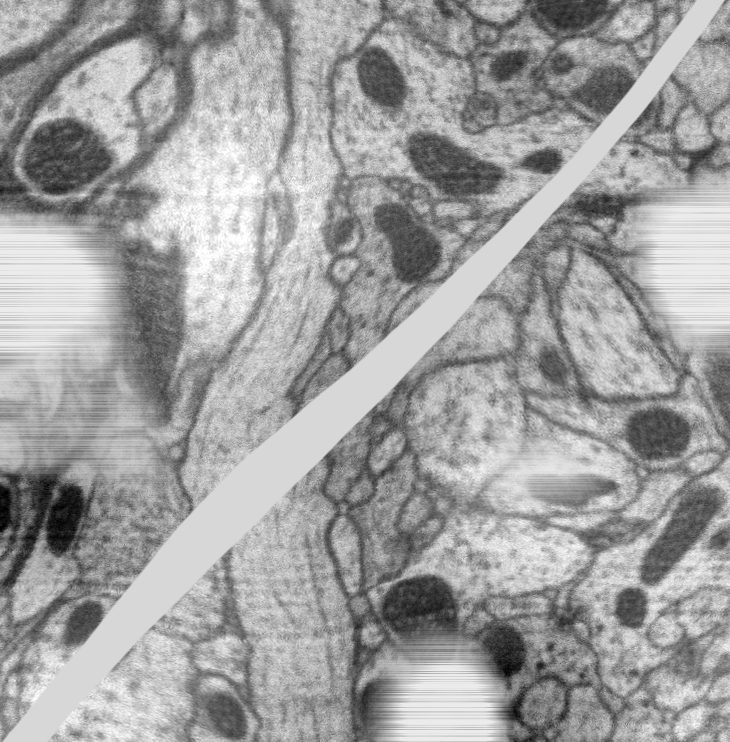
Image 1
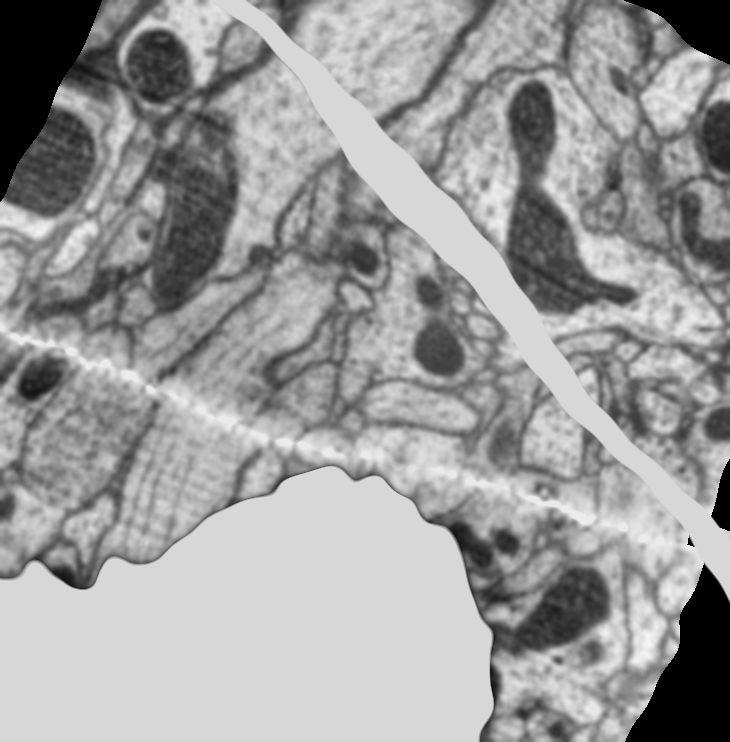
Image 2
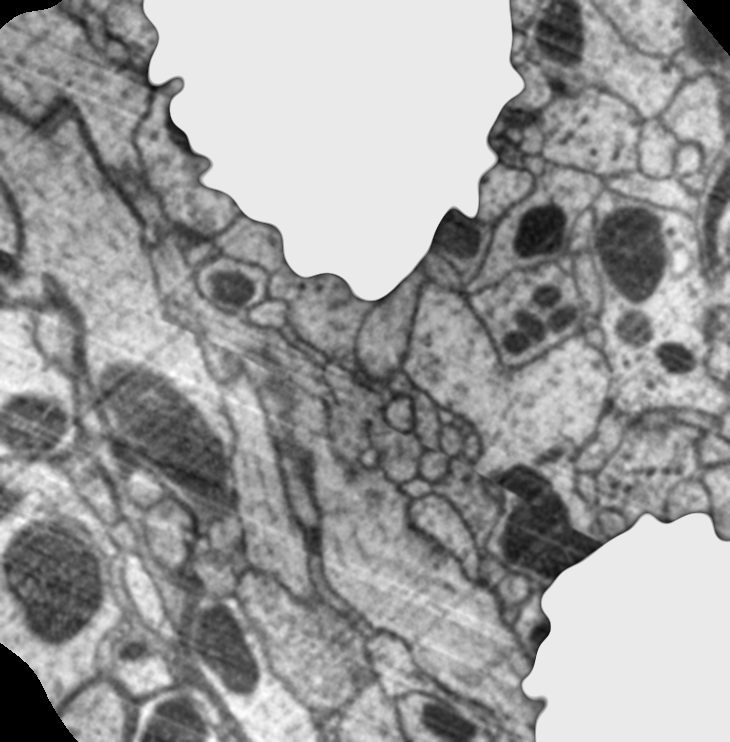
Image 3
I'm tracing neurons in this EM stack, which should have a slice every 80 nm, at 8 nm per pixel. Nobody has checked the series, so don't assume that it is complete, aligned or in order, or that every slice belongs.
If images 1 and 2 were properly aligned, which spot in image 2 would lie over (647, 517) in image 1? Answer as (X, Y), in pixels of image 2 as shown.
(529, 587)

